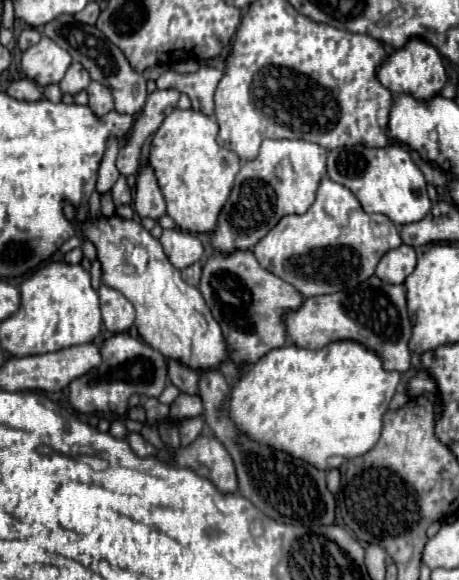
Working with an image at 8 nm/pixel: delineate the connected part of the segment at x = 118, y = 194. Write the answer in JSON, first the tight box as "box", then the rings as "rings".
{"box":[112,175,132,207],"rings":[[[122,175],[116,181],[116,185],[112,187],[112,201],[114,201],[116,207],[132,201],[132,189],[126,185],[126,177],[122,177]]]}

